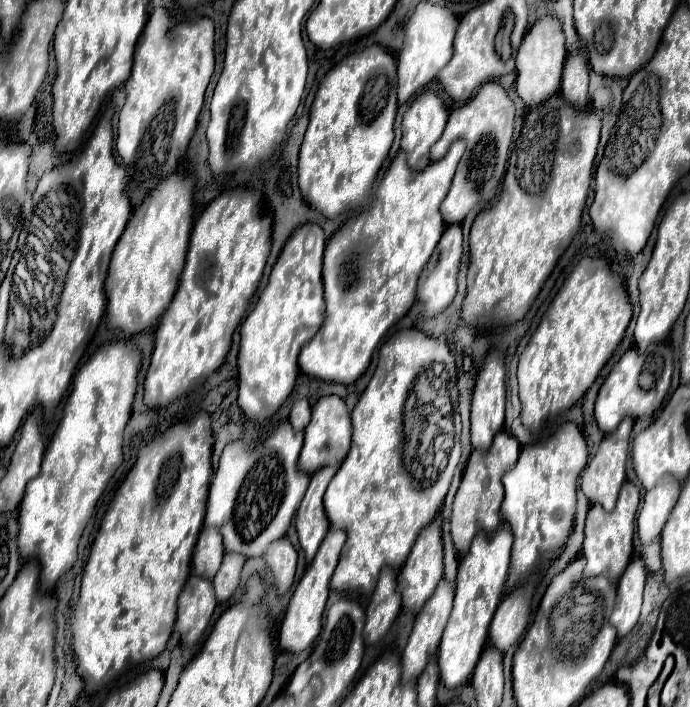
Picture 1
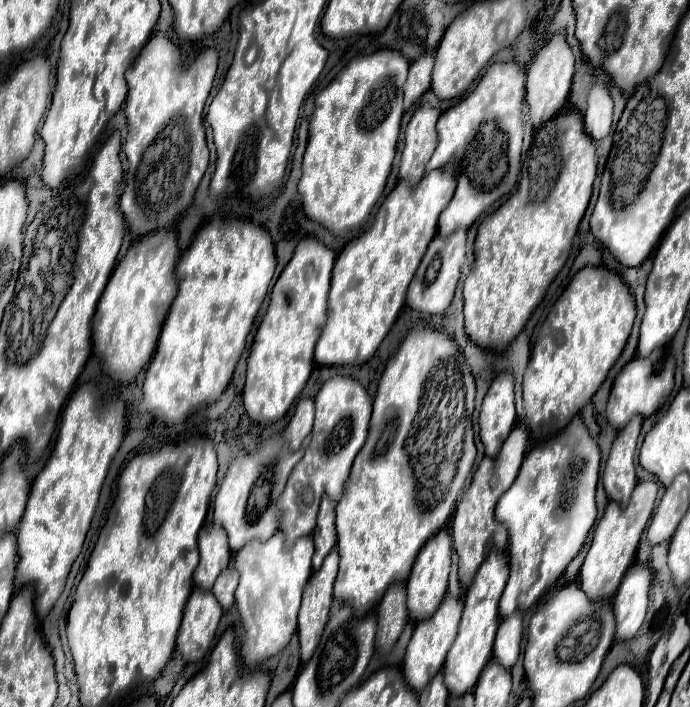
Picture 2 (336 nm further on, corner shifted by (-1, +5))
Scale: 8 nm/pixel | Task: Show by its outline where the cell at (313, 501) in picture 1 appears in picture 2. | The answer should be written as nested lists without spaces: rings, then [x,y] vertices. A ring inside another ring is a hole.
[[[324,495],[318,511],[318,523],[314,529],[314,545],[316,553],[312,559],[314,571],[320,569],[324,557],[330,553],[330,549],[336,545],[336,527],[334,527],[334,503]]]

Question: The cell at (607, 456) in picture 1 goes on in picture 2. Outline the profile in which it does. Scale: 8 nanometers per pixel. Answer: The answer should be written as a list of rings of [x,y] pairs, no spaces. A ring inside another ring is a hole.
[[[634,417],[618,433],[602,475],[602,483],[608,493],[608,499],[616,501],[622,509],[624,505],[628,505],[630,495],[638,483],[634,471],[634,453],[636,453],[640,427],[642,427],[642,417]]]

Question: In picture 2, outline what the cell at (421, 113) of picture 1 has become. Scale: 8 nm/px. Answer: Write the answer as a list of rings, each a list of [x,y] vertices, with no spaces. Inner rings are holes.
[[[422,105],[416,109],[414,117],[408,123],[406,129],[406,143],[402,151],[400,161],[400,179],[406,181],[410,187],[416,187],[424,175],[424,167],[430,161],[434,149],[436,149],[436,121],[440,117],[440,111]]]

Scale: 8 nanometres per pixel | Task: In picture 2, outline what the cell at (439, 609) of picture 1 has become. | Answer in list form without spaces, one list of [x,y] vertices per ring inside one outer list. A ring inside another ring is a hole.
[[[446,595],[440,609],[428,621],[420,621],[416,625],[414,635],[412,635],[408,649],[406,649],[406,657],[404,657],[404,679],[414,691],[422,691],[428,685],[428,681],[442,669],[446,653],[458,635],[462,605],[464,605],[462,599],[454,599],[454,597]]]

